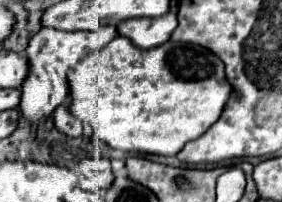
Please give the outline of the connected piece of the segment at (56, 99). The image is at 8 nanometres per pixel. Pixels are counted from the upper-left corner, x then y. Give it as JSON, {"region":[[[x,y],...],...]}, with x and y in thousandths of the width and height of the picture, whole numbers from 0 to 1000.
{"region":[[[156,134],[106,193],[92,233],[99,371],[78,411],[71,530],[113,639],[241,490],[241,401],[234,401],[241,342],[270,322],[284,292],[312,282],[319,262],[376,233],[376,213],[390,213],[411,173],[418,173],[411,134],[348,134],[333,153],[262,153],[262,163]]]}

